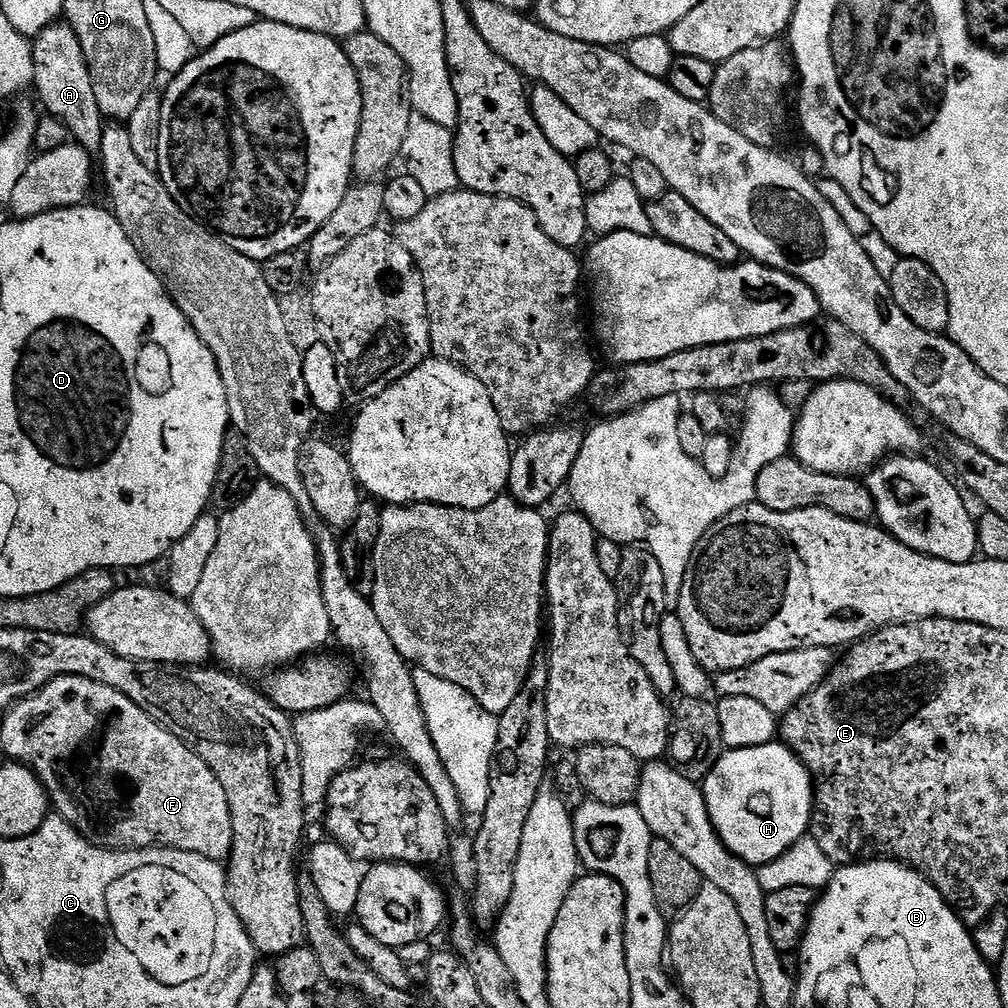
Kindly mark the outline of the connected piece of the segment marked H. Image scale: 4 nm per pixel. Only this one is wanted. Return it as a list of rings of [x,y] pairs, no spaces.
[[[783,742],[725,751],[702,782],[702,791],[720,841],[753,866],[774,862],[774,858],[786,854],[812,823],[812,776]]]

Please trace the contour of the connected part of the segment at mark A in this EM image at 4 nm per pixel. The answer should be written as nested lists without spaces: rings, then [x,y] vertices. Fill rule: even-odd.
[[[67,22],[51,24],[42,30],[31,41],[34,76],[33,85],[36,96],[44,103],[43,111],[49,116],[58,118],[66,126],[69,137],[80,147],[93,154],[99,153],[102,146],[102,134],[106,127],[106,117],[100,113],[98,98],[94,98],[94,82],[90,82],[90,70],[86,66],[86,58],[82,54],[82,42],[78,42],[78,34]]]

